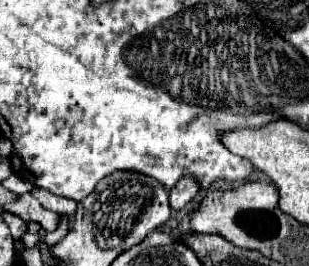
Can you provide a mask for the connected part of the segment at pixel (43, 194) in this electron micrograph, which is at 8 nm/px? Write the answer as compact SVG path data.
M34 187L32 195L42 203L42 207L58 213L58 215L72 215L76 211L76 201L72 199L66 199L66 197L58 197L46 189L40 189L40 187Z

